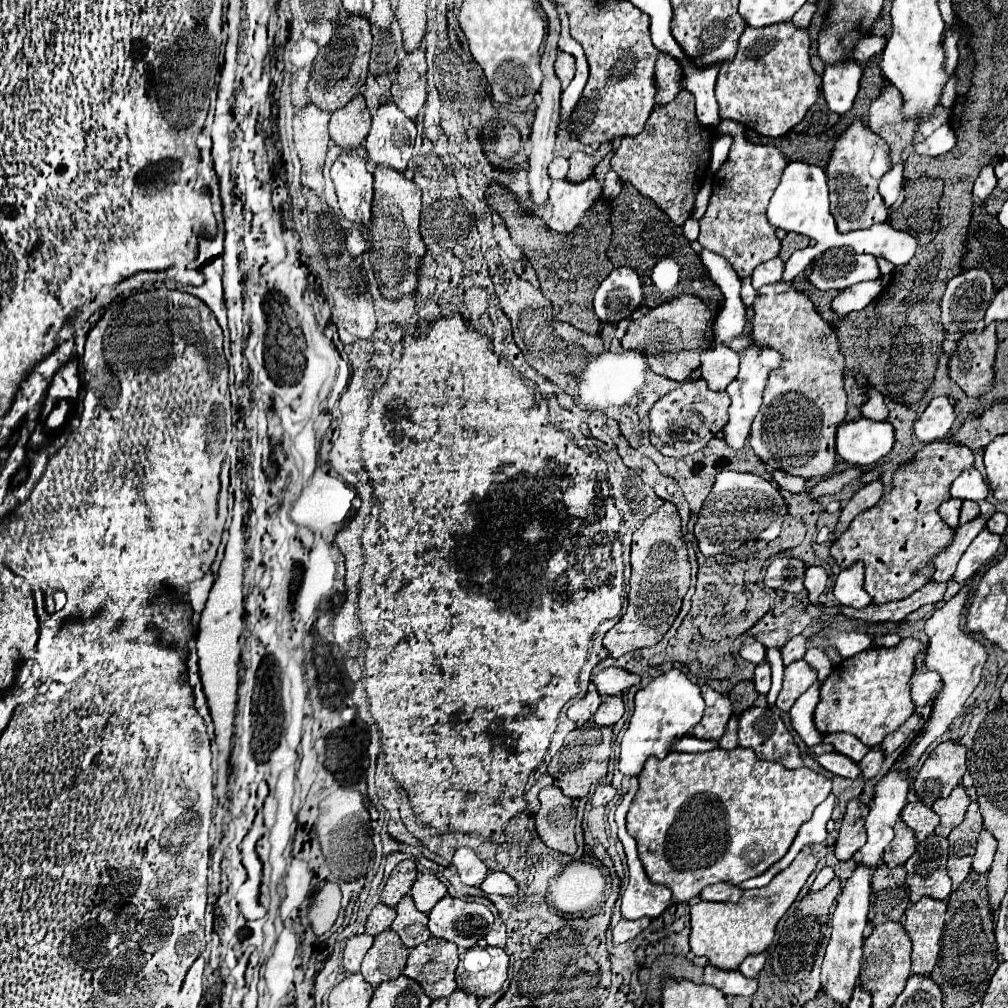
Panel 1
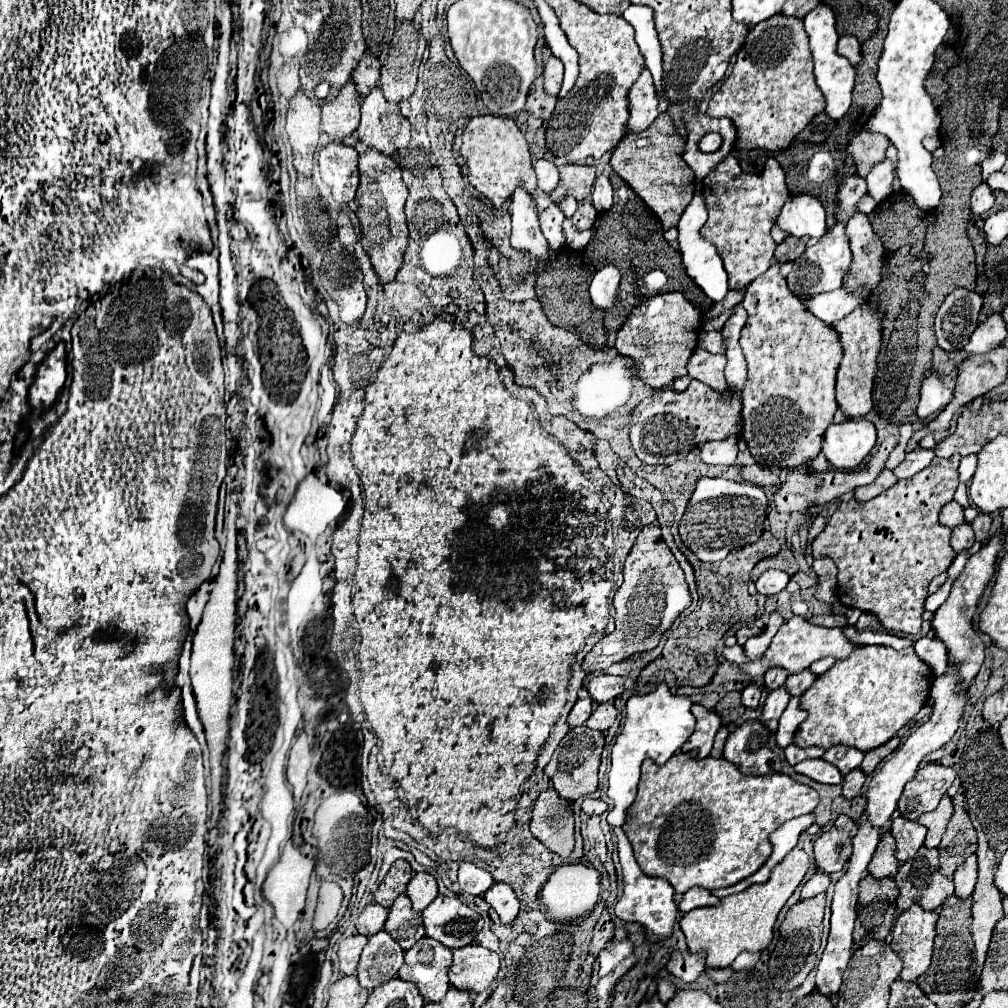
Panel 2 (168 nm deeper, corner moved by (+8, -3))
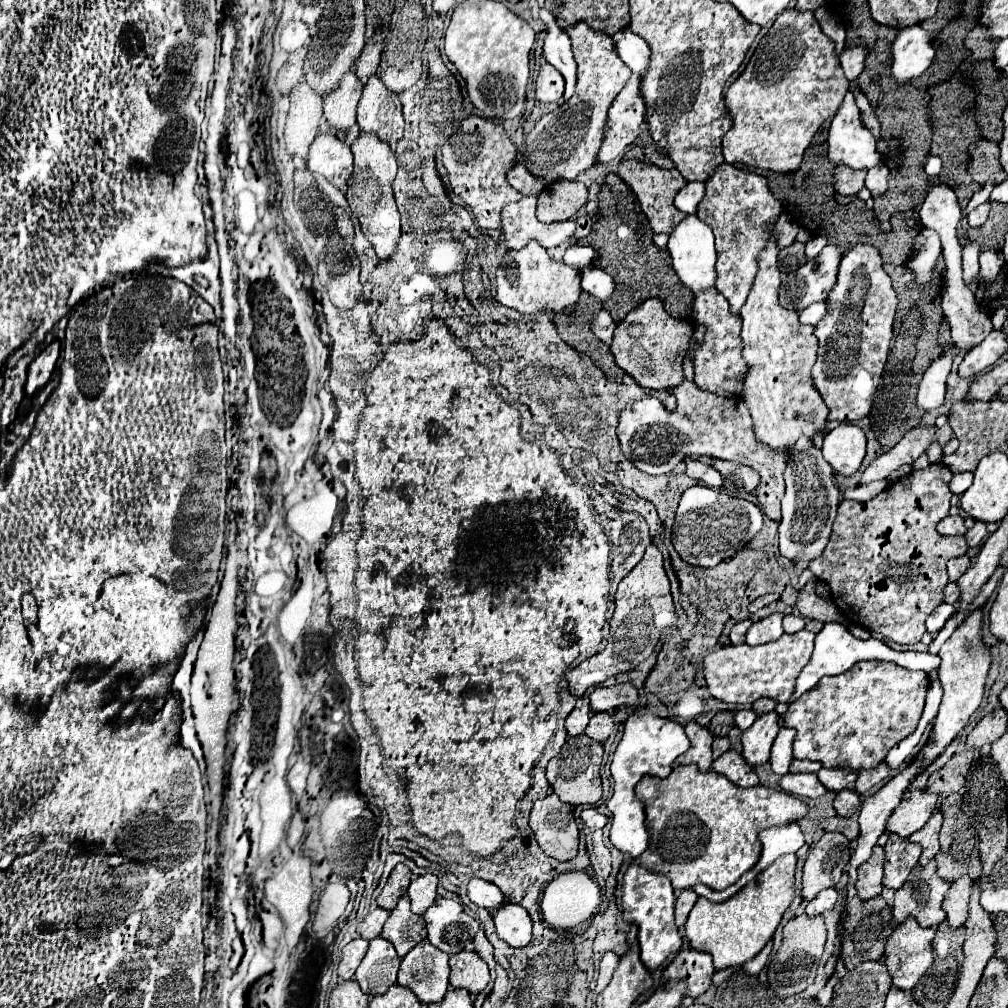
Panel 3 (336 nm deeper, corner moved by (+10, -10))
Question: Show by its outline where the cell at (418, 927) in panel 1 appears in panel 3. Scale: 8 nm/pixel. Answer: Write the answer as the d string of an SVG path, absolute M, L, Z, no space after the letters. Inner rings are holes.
M402 896L398 900L398 906L390 912L382 930L382 938L394 944L400 958L406 956L410 948L414 948L418 942L426 938L424 918L410 910L408 896Z

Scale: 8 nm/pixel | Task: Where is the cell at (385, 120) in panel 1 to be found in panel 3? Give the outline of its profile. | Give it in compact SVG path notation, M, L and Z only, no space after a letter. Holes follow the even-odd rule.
M376 74L364 84L364 92L358 102L358 124L362 132L374 132L390 146L394 146L404 132L398 94L388 90Z

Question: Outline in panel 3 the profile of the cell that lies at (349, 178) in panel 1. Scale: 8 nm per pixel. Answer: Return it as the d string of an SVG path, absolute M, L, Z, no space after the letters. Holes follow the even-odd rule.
M318 134L310 146L308 168L322 174L336 188L344 188L352 172L352 152L336 134Z

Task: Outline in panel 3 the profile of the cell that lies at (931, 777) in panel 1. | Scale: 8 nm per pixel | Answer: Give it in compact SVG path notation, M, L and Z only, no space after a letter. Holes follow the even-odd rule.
M922 790L904 792L900 804L890 814L886 832L908 838L928 822L932 810L936 808L936 800L938 800L936 794L928 794Z

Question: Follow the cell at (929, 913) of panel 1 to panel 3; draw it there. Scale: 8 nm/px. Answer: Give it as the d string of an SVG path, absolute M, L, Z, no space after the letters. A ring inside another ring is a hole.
M914 918L902 922L886 940L884 962L892 984L910 990L932 964L932 928L922 928Z

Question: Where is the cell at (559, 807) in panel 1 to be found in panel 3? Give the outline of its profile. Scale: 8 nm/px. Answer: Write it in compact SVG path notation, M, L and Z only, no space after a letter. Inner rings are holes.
M556 794L534 802L530 812L530 828L546 856L570 860L578 852L578 826L572 816L572 806L564 804Z

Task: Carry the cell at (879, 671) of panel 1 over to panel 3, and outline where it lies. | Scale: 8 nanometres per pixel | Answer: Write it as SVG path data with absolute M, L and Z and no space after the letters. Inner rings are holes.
M880 660L858 662L842 676L826 676L814 692L806 692L782 716L784 726L796 730L794 758L852 772L878 766L892 746L916 730L928 686L930 680L922 672Z

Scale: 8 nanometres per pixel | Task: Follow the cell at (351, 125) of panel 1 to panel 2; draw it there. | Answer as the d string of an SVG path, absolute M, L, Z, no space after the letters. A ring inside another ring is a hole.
M352 81L340 89L338 97L322 105L322 131L334 141L342 141L352 135L360 123L360 95Z

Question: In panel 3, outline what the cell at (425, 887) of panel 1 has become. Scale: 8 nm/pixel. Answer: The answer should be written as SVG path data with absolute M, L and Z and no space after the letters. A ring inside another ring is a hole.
M434 874L416 876L408 888L408 898L412 902L412 912L422 916L436 900L436 876Z

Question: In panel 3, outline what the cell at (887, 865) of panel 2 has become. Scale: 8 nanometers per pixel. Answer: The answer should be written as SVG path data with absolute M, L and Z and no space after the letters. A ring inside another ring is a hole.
M874 846L870 860L866 860L858 868L856 892L862 900L870 900L874 896L880 896L880 892L882 892L882 866L884 866L884 848Z

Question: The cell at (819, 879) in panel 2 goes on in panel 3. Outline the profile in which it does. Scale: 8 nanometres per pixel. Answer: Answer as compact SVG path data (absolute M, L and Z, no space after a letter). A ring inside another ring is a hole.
M836 888L822 890L814 900L810 900L806 904L806 914L810 918L814 918L814 916L820 916L824 912L830 912L836 906L836 900L838 900L838 890Z

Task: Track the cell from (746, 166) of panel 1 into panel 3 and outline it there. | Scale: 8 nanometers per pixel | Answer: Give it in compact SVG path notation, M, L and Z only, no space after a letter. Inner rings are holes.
M724 162L716 168L714 176L706 180L706 198L698 204L696 216L702 218L716 236L716 290L728 300L734 314L738 314L746 302L750 284L758 272L756 256L766 246L766 232L762 232L762 228L770 218L778 218L780 210L782 204L772 196L766 178L760 174L738 170Z

